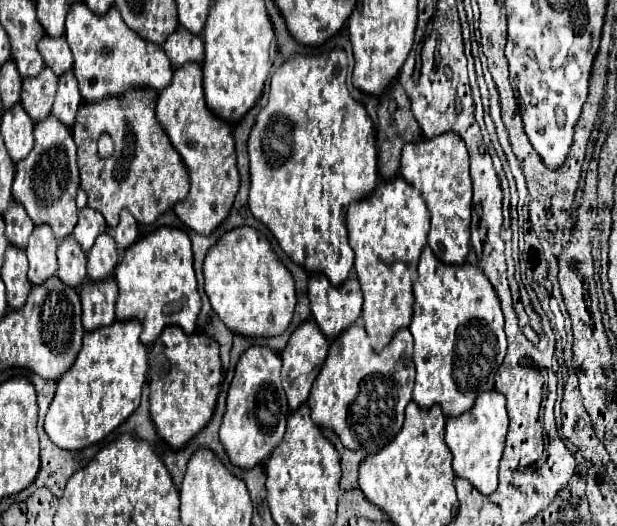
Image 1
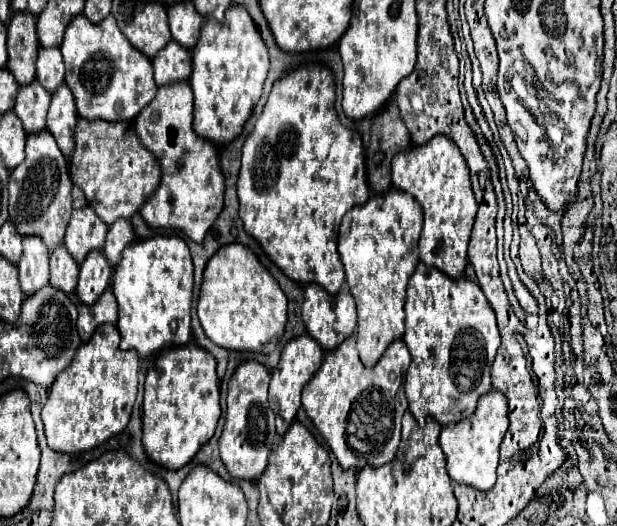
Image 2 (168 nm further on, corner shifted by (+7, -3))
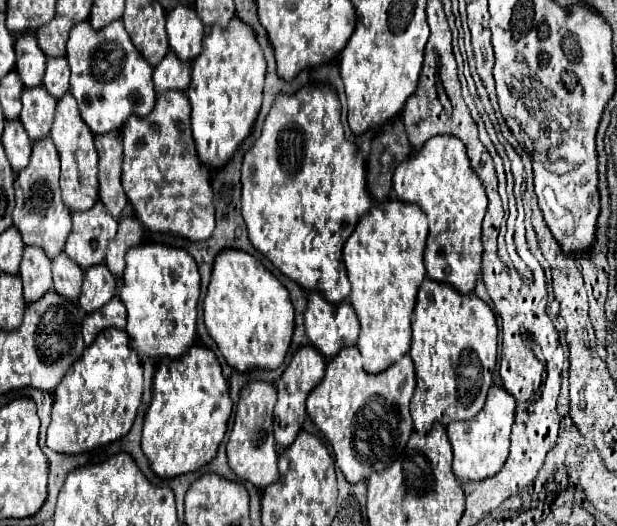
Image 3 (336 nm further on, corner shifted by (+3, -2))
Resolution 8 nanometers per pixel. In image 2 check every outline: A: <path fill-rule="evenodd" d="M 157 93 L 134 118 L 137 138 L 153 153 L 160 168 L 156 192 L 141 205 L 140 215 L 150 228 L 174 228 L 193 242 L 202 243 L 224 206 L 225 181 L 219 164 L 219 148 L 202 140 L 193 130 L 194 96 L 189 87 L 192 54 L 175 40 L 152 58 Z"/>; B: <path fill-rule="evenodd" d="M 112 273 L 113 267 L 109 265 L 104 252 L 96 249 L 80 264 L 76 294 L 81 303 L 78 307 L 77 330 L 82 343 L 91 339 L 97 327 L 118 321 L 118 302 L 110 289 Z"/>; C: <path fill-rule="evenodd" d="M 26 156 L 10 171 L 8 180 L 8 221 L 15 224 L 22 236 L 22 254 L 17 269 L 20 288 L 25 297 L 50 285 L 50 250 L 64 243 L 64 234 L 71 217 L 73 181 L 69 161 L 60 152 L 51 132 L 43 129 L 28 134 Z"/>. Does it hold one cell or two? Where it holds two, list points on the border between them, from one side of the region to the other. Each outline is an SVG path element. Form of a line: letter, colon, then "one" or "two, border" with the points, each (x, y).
A: two, border (187, 81), (175, 81), (158, 87)
B: two, border (109, 287), (93, 303), (81, 305)
C: two, border (22, 237), (25, 235), (37, 235), (49, 250)

